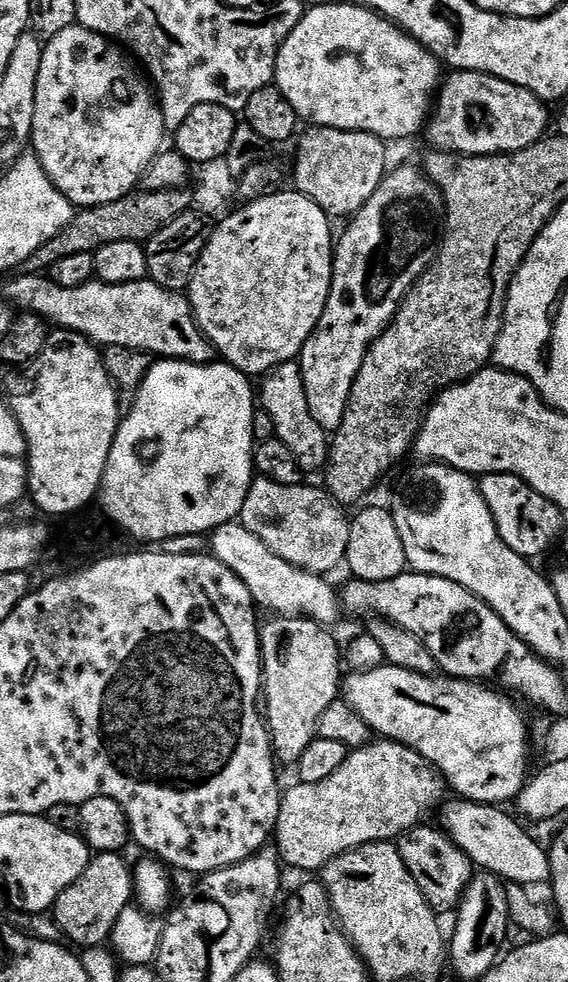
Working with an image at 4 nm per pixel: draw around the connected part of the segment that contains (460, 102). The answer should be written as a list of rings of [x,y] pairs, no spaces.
[[[476,69],[458,71],[437,93],[434,119],[426,126],[435,151],[463,157],[493,156],[517,152],[543,139],[550,114],[537,93],[500,83]]]

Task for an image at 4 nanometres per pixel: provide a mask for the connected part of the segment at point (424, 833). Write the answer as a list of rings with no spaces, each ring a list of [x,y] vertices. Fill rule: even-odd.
[[[430,826],[412,828],[397,839],[396,847],[411,878],[419,883],[423,891],[426,891],[425,899],[432,910],[441,912],[448,908],[455,909],[474,878],[472,875],[474,866],[469,857],[453,843],[441,847],[438,839],[431,834]]]

